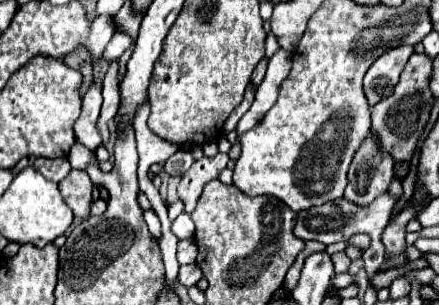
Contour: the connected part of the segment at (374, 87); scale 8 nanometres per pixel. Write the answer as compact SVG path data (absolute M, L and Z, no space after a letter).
M397 46L385 52L383 56L379 56L371 64L371 68L365 74L365 82L363 82L369 106L375 106L377 102L381 102L383 90L385 90L385 96L393 94L393 88L399 82L401 70L411 54L413 54L413 46Z

